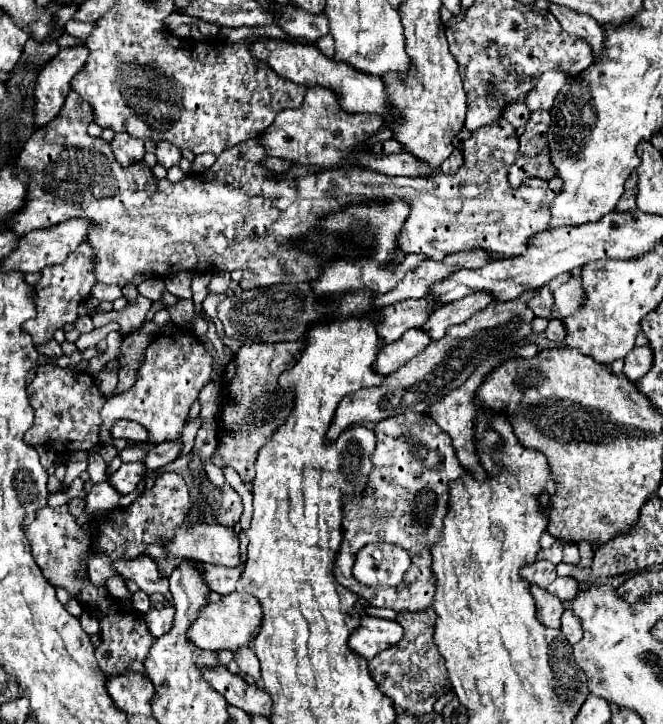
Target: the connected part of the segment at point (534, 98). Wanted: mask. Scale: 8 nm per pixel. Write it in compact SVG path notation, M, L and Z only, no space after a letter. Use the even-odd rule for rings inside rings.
M548 71L548 73L544 73L538 79L536 87L528 93L528 99L526 99L528 109L530 111L536 111L536 109L550 111L556 95L562 89L562 85L566 85L566 81L572 81L574 77L576 75L570 75L570 73L564 73L564 71Z

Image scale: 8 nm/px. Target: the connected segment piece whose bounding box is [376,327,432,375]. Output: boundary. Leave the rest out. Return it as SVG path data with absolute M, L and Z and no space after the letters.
M414 327L414 329L408 329L400 341L394 341L394 343L388 343L380 353L378 353L378 359L376 359L376 371L380 375L390 375L394 373L394 369L402 367L404 363L408 363L412 357L420 355L428 345L432 343L430 335L420 329L420 327Z

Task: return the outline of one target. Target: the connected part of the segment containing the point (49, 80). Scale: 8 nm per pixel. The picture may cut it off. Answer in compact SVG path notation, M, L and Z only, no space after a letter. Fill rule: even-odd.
M74 45L74 47L64 47L58 51L54 59L50 59L38 75L36 89L34 89L34 99L36 99L36 127L46 125L52 121L58 111L64 105L64 99L70 91L70 81L72 77L86 65L90 51L86 45Z

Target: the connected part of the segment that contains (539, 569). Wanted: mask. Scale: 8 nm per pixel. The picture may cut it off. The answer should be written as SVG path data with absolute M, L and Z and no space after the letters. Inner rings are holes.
M536 561L534 565L528 565L526 569L522 569L522 577L530 585L538 585L538 587L546 589L556 579L556 571L550 561Z

